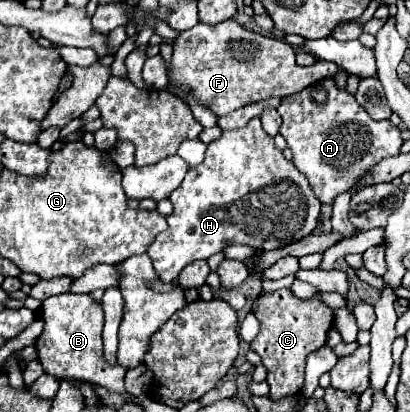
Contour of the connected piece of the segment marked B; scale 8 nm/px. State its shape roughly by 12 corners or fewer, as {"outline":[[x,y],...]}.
{"outline":[[91,295],[43,301],[45,373],[123,393]]}

